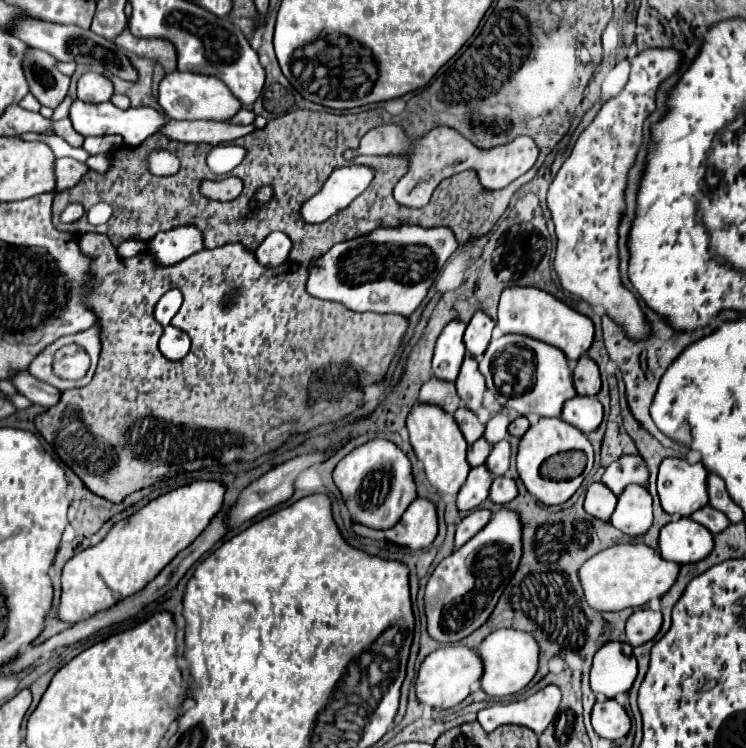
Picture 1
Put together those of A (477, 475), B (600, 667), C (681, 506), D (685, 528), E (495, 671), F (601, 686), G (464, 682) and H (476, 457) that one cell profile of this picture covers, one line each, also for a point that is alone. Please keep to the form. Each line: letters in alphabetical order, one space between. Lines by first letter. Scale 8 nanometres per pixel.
A
B F
C
D
E
G
H

